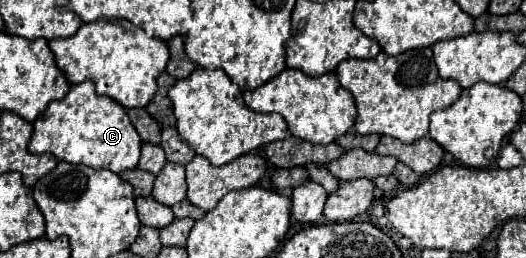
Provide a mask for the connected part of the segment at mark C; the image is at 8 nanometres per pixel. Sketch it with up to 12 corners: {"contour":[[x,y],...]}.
{"contour":[[73,84],[33,122],[29,152],[109,168],[139,164],[125,108]]}

